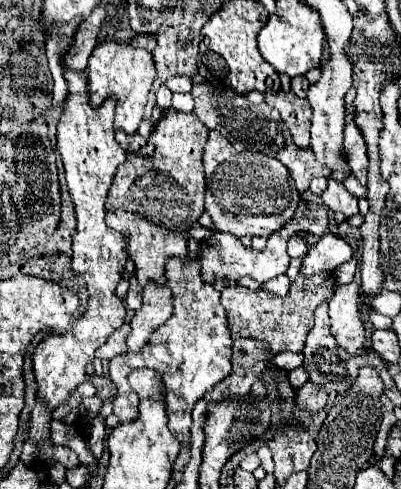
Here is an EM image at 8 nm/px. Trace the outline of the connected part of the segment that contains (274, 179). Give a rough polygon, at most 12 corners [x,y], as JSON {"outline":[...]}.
{"outline":[[210,132],[206,212],[270,236],[300,202],[286,166]]}

